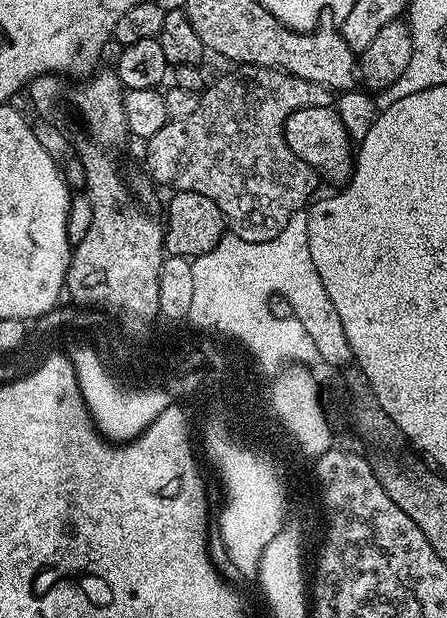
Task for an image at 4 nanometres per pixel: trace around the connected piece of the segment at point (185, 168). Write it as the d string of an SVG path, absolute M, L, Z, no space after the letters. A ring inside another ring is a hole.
M258 65L231 69L234 70L224 74L219 81L211 80L207 84L198 98L196 111L192 111L188 119L169 120L164 127L160 127L160 131L156 131L156 135L148 138L145 142L146 165L162 185L174 185L208 195L208 199L212 199L212 203L216 203L216 207L220 207L226 216L229 232L233 236L245 241L267 241L280 235L280 231L288 227L292 215L311 200L312 170L286 142L288 115L304 107L333 106L335 94L320 83L293 77L280 69L261 69Z

